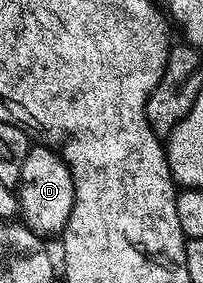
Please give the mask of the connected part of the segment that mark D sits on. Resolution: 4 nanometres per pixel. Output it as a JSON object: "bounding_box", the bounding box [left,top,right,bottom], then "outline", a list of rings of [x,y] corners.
{"bounding_box":[16,143,74,235],"outline":[[[41,143],[30,148],[28,159],[24,159],[24,167],[20,171],[16,194],[21,216],[26,216],[24,224],[27,229],[39,235],[61,234],[74,206],[74,180],[70,174],[70,168],[55,150]]]}

